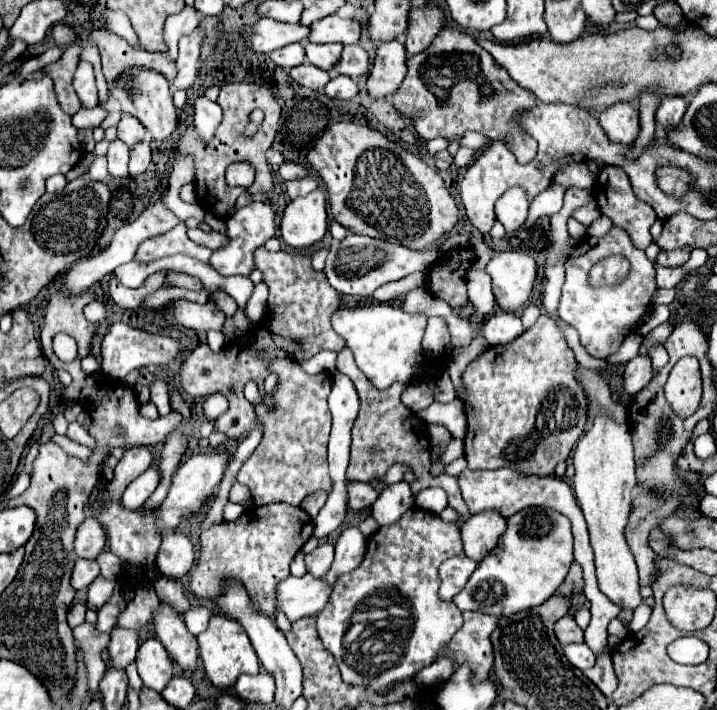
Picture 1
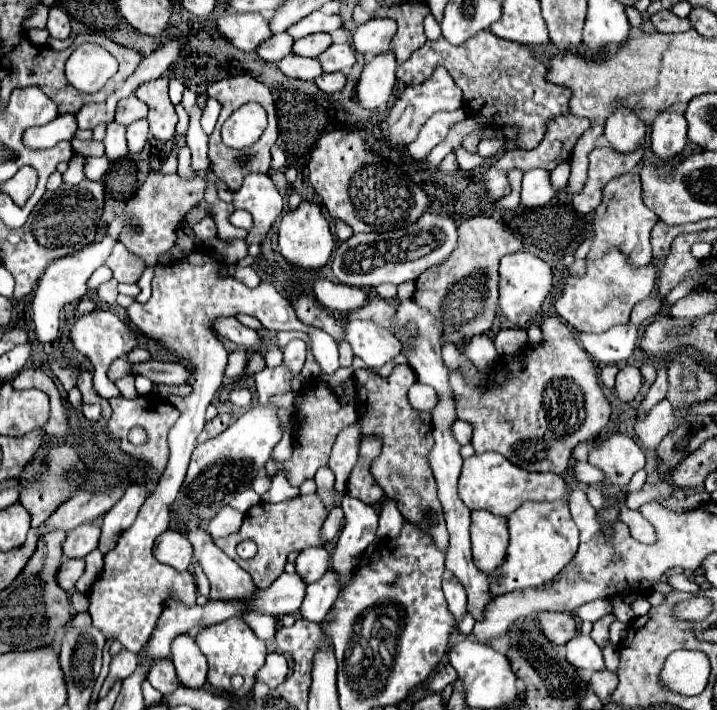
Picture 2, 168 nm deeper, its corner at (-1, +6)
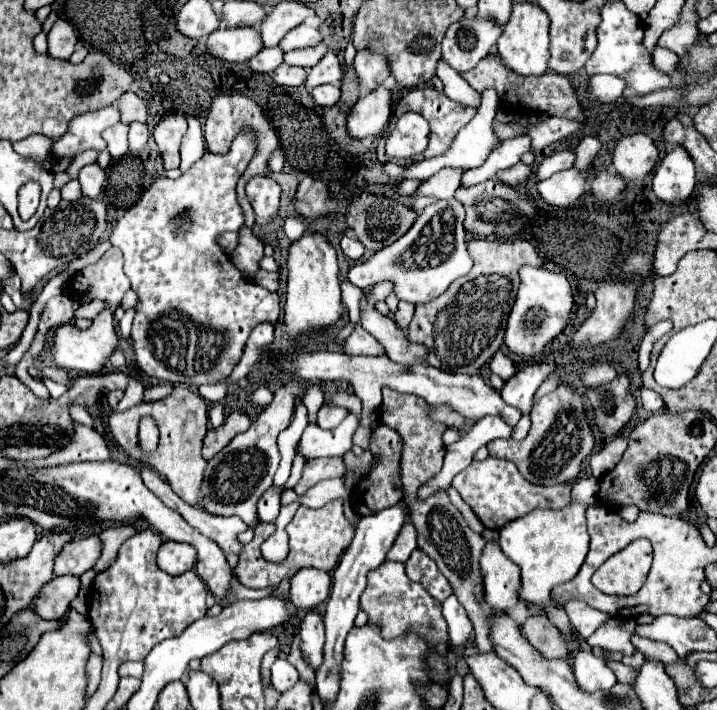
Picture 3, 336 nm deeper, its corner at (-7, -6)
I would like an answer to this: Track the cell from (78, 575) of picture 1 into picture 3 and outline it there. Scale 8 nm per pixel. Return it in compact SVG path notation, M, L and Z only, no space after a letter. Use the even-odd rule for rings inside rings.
M55 576L33 598L33 608L43 620L63 620L71 600L79 594L77 576Z

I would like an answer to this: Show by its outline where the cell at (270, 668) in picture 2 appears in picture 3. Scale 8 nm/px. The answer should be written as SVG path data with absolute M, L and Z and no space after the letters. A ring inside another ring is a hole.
M277 660L271 666L271 682L277 688L277 692L289 690L295 682L299 682L299 672L287 662L287 660Z

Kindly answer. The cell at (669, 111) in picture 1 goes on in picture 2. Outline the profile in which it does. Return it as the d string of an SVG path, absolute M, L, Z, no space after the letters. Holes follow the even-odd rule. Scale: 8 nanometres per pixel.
M659 112L651 124L651 148L657 158L669 160L683 152L687 142L687 120L679 112Z

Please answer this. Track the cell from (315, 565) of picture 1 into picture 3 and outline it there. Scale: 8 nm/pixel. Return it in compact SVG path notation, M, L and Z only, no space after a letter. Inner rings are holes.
M303 568L291 578L291 596L299 610L313 610L321 602L327 600L331 590L331 576L323 570Z

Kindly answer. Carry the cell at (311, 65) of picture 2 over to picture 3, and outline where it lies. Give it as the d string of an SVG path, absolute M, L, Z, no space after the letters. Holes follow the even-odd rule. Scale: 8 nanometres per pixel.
M281 64L279 68L275 68L271 76L279 86L303 86L305 82L305 70L289 64Z

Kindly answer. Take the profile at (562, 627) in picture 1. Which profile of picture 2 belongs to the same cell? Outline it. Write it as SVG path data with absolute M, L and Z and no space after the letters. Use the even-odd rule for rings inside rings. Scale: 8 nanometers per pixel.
M541 612L539 624L545 636L557 646L563 646L577 636L577 622L569 612Z

